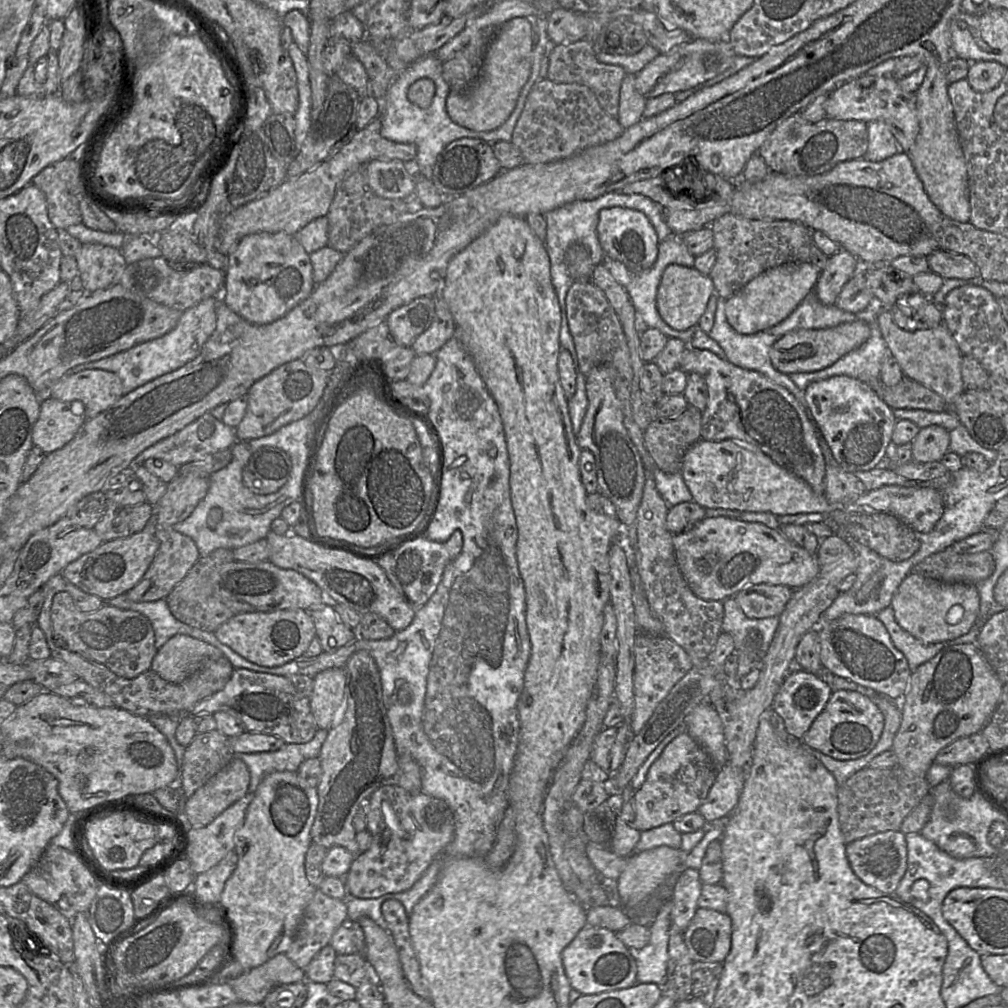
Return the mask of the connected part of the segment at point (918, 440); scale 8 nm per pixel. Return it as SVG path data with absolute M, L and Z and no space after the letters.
M938 425L920 428L912 442L912 460L920 463L940 461L949 451L949 433Z

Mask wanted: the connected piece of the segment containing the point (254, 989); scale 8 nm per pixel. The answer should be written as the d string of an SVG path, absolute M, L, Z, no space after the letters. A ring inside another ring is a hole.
M284 953L277 954L266 963L245 971L231 982L241 1002L262 1004L276 986L307 981L304 970L298 968Z

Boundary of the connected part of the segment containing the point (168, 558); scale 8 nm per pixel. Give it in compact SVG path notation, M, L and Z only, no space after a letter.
M177 475L168 483L154 514L153 532L159 541L159 549L143 578L126 593L131 601L149 602L165 599L198 561L200 554L195 542L189 536L177 532L174 525L190 516L197 504L205 497L208 489L209 477Z

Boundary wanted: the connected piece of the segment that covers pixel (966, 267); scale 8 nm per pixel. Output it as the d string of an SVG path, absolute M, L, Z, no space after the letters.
M936 250L927 257L929 271L943 279L973 279L979 270L968 257L948 251Z

